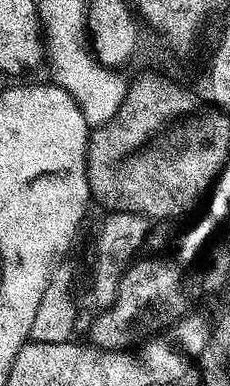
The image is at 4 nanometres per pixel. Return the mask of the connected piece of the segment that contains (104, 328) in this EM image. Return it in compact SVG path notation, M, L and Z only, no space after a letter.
M148 256L133 261L121 278L117 300L108 310L99 311L92 322L91 345L101 346L103 350L126 350L135 347L149 338L159 335L168 329L177 318L185 313L184 307L184 274L171 262L168 256Z

